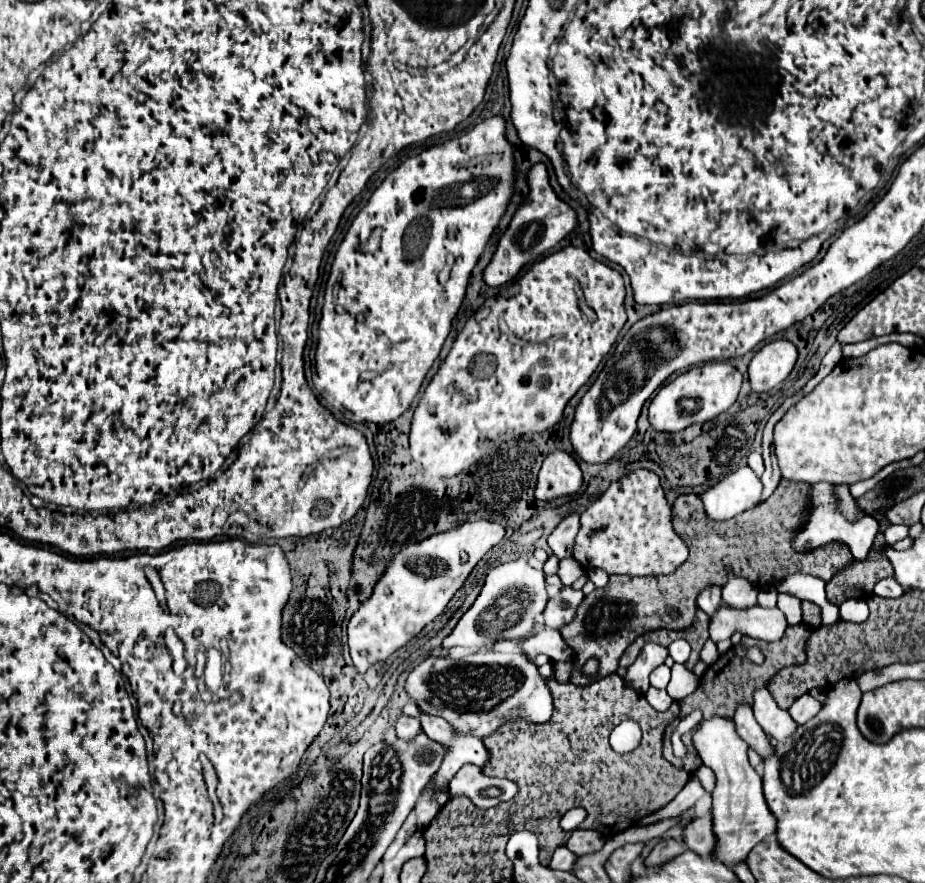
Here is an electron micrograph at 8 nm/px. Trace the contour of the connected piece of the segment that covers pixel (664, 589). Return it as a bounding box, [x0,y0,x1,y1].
[561,478,853,684]

